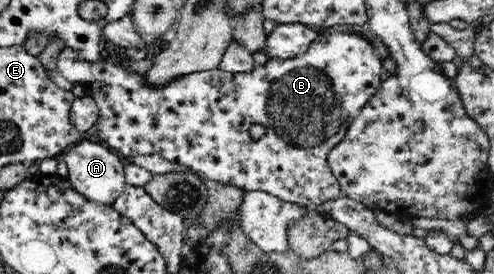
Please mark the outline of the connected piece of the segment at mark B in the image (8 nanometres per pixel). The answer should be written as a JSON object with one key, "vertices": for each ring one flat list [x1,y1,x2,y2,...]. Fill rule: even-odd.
{"vertices":[[320,33,318,38,308,47,304,54,297,55,291,59,271,59,263,65,256,65,251,72,241,74,233,74,224,72,220,69,207,70,205,72,197,72,193,74,185,74,179,76,179,80,165,84,163,88,152,88,146,84,146,76,144,74,133,73,127,67,117,66,115,62,108,62,108,58,102,58,97,65,89,65,84,63,77,53,67,47,63,50,57,62,57,72,71,82,71,85,86,84,88,96,95,100,100,111,100,118,97,122,97,136,101,138,102,143,109,149,117,150,123,156,141,156,147,154,159,154,169,160,169,162,183,165,193,172,203,173,208,180,229,184,230,186,238,187,244,192,261,191,269,193,282,201,295,203,303,207,315,205,321,206,324,202,333,201,337,197,345,197,346,193,343,187,339,185,337,178,332,174,332,171,327,164,328,151,331,150,336,143,344,138,350,122,360,114,360,111,370,103,375,93,382,87,381,73,383,62,377,56,371,42,361,35,355,33,339,33,335,34],[259,125,264,127,264,135,255,139,250,134,250,129]]}

